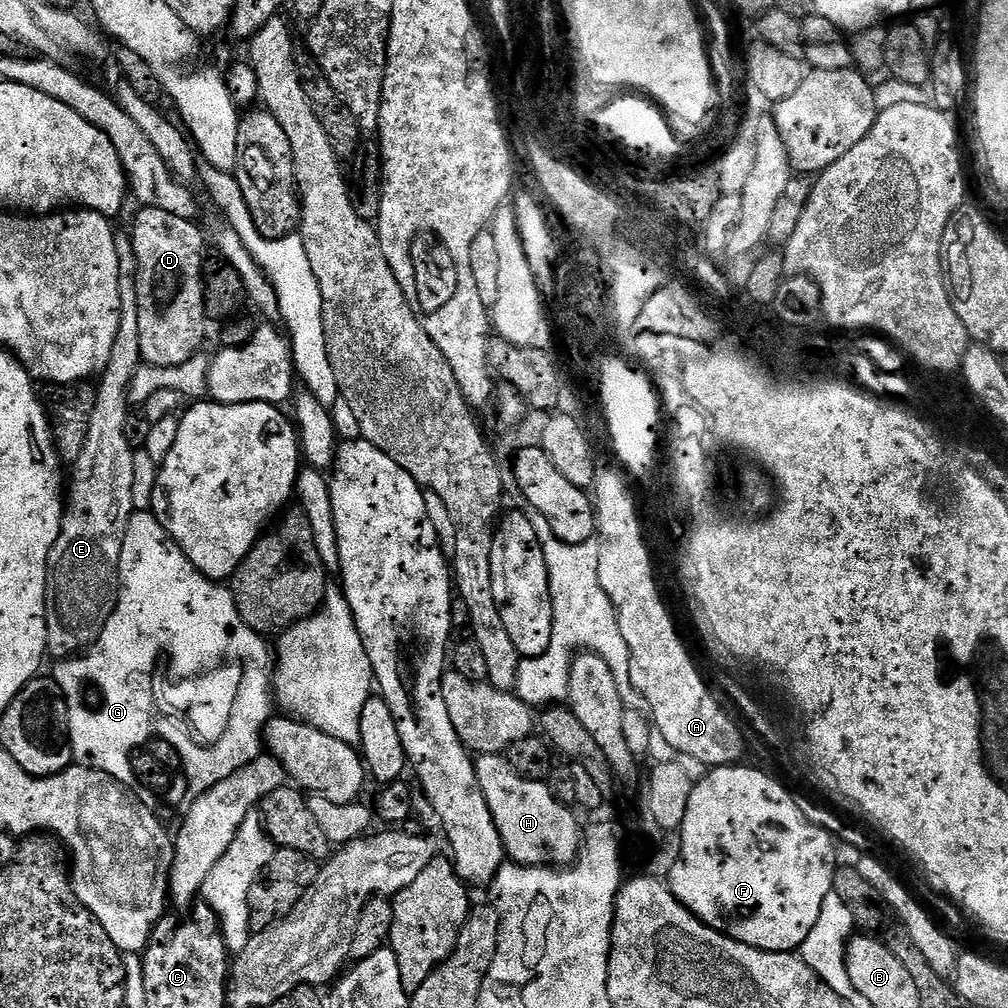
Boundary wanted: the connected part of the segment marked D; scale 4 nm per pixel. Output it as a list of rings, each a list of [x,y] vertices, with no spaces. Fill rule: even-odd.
[[[141,207],[139,211],[140,213],[137,214],[136,221],[133,222],[132,228],[130,227],[130,235],[132,245],[134,246],[134,254],[138,258],[136,281],[138,282],[138,342],[142,342],[140,359],[143,363],[162,366],[163,368],[182,366],[182,362],[186,362],[190,357],[197,355],[203,349],[200,347],[204,344],[204,327],[210,324],[208,311],[204,309],[204,261],[206,259],[204,240],[206,244],[206,236],[200,233],[199,223],[196,220],[178,218],[178,214],[170,214],[167,210],[158,210],[157,208]]]

